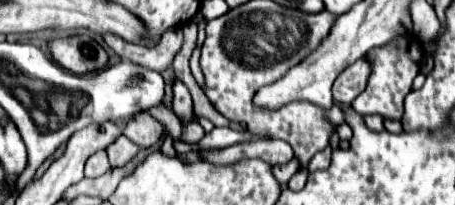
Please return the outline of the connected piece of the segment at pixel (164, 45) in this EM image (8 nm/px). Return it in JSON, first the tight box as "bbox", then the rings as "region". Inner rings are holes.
{"bbox":[103,25,183,71],"region":[[[179,25],[171,27],[165,31],[165,37],[153,47],[139,47],[139,45],[129,45],[125,41],[121,41],[119,37],[103,37],[105,43],[113,49],[115,55],[119,55],[119,59],[143,65],[147,69],[153,71],[163,71],[173,63],[173,57],[177,55],[177,51],[183,45],[183,31]]]}

